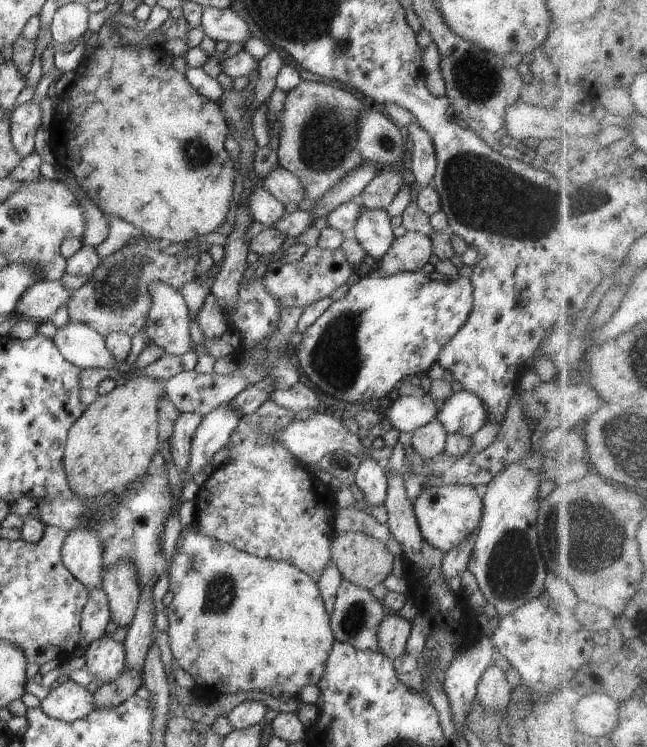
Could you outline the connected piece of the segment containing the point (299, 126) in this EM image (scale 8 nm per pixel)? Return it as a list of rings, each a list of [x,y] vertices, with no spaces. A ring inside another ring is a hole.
[[[301,80],[298,86],[287,92],[284,110],[278,114],[281,133],[278,136],[277,157],[279,166],[289,170],[303,184],[305,198],[319,199],[326,191],[332,190],[348,173],[351,173],[351,170],[366,163],[363,156],[355,149],[355,140],[357,139],[355,124],[359,114],[366,107],[364,106],[366,102],[352,90],[313,81]]]

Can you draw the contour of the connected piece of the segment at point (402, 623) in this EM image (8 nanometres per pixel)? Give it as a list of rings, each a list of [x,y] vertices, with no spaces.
[[[386,615],[376,631],[379,650],[388,658],[396,660],[406,650],[411,628],[411,621],[400,617],[400,615]]]

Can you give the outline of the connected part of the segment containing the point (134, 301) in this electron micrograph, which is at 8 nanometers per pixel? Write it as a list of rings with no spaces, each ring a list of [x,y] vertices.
[[[136,237],[130,239],[120,250],[101,257],[98,266],[88,275],[87,282],[80,288],[72,291],[72,296],[68,299],[69,320],[75,323],[88,325],[92,330],[106,338],[112,333],[122,333],[132,338],[140,331],[145,332],[147,318],[150,312],[151,298],[149,288],[152,283],[163,282],[172,288],[180,289],[186,284],[203,279],[215,267],[215,260],[210,252],[204,248],[194,249],[178,255],[163,254],[161,252],[163,243],[152,237]]]

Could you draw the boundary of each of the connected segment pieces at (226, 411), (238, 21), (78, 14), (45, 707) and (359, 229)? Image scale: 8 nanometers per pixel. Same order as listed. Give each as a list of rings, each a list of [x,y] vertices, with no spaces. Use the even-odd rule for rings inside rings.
[[[222,403],[217,409],[203,415],[202,422],[191,438],[189,465],[184,473],[180,473],[183,487],[212,461],[216,452],[227,446],[230,435],[242,416],[230,403]]]
[[[203,7],[201,29],[216,42],[245,42],[251,34],[248,24],[230,8]]]
[[[68,3],[62,5],[53,16],[50,27],[53,47],[64,44],[76,38],[81,40],[82,35],[88,30],[87,5],[82,3]]]
[[[72,680],[52,689],[39,707],[46,716],[69,723],[88,716],[96,708],[93,694]]]
[[[362,206],[354,227],[355,239],[365,252],[380,260],[394,242],[392,224],[385,209],[369,209]]]

